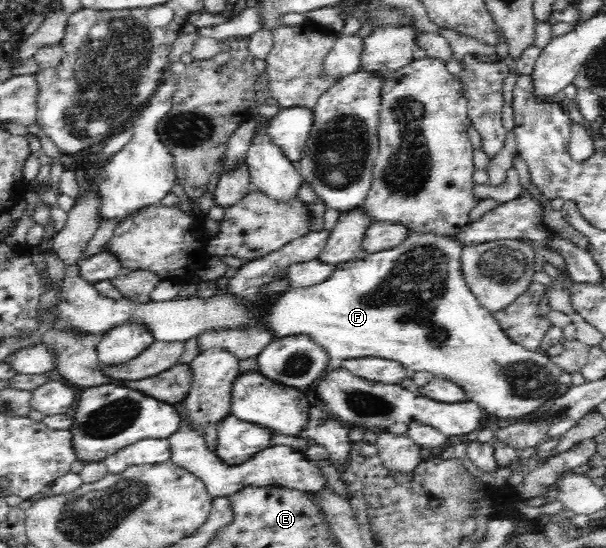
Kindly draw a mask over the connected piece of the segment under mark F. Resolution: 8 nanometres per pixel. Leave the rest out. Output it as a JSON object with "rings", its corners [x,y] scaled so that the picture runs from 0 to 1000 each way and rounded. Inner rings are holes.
{"rings":[[[157,334],[155,341],[150,343],[114,385],[112,398],[106,409],[106,414],[89,429],[87,438],[87,454],[96,464],[96,467],[106,476],[107,482],[114,484],[112,493],[109,495],[104,516],[99,518],[97,527],[94,527],[94,557],[87,557],[84,564],[78,564],[74,571],[68,568],[59,568],[59,571],[50,580],[59,595],[56,600],[61,600],[66,593],[81,593],[86,602],[101,602],[101,606],[117,606],[117,609],[127,609],[127,613],[153,613],[160,617],[160,626],[165,619],[177,611],[177,608],[185,606],[186,600],[193,600],[203,593],[229,593],[236,595],[254,622],[269,624],[274,628],[285,628],[290,624],[305,624],[315,622],[315,619],[325,619],[332,611],[343,609],[345,606],[370,606],[375,602],[437,602],[449,620],[467,619],[469,615],[480,613],[503,613],[510,617],[513,628],[523,630],[523,635],[530,637],[530,642],[536,642],[536,651],[540,651],[543,672],[553,673],[556,670],[564,670],[569,659],[586,659],[597,657],[606,653],[625,653],[642,659],[652,659],[662,664],[675,684],[691,679],[708,679],[715,682],[719,690],[734,690],[736,693],[748,695],[754,703],[759,703],[772,721],[772,726],[777,734],[789,735],[800,750],[800,754],[814,755],[825,761],[830,768],[840,763],[863,761],[866,757],[875,757],[880,750],[884,750],[888,743],[893,743],[899,732],[916,726],[929,712],[922,688],[929,675],[908,653],[899,648],[896,641],[873,641],[863,631],[847,626],[843,617],[838,613],[837,606],[827,599],[827,593],[820,588],[820,582],[804,568],[792,555],[792,549],[785,544],[785,538],[779,533],[779,527],[774,524],[772,513],[767,509],[764,493],[762,493],[762,462],[769,453],[769,443],[757,436],[752,431],[743,429],[728,429],[724,425],[691,425],[673,423],[665,440],[658,447],[645,451],[645,454],[635,454],[624,458],[622,462],[611,462],[602,471],[587,473],[573,476],[569,480],[554,484],[551,493],[543,498],[543,505],[536,507],[536,513],[523,516],[523,520],[512,520],[510,524],[502,526],[485,526],[474,524],[457,531],[454,542],[437,542],[431,553],[426,549],[413,549],[406,542],[398,542],[383,531],[373,527],[371,531],[358,529],[348,542],[332,542],[325,533],[320,538],[312,538],[305,546],[284,546],[282,549],[223,549],[221,546],[213,546],[211,542],[200,542],[196,546],[180,546],[170,542],[167,533],[157,527],[157,522],[150,522],[134,511],[130,505],[130,484],[137,476],[134,473],[134,462],[140,454],[140,443],[153,432],[157,420],[160,418],[160,361],[157,361]]]}

